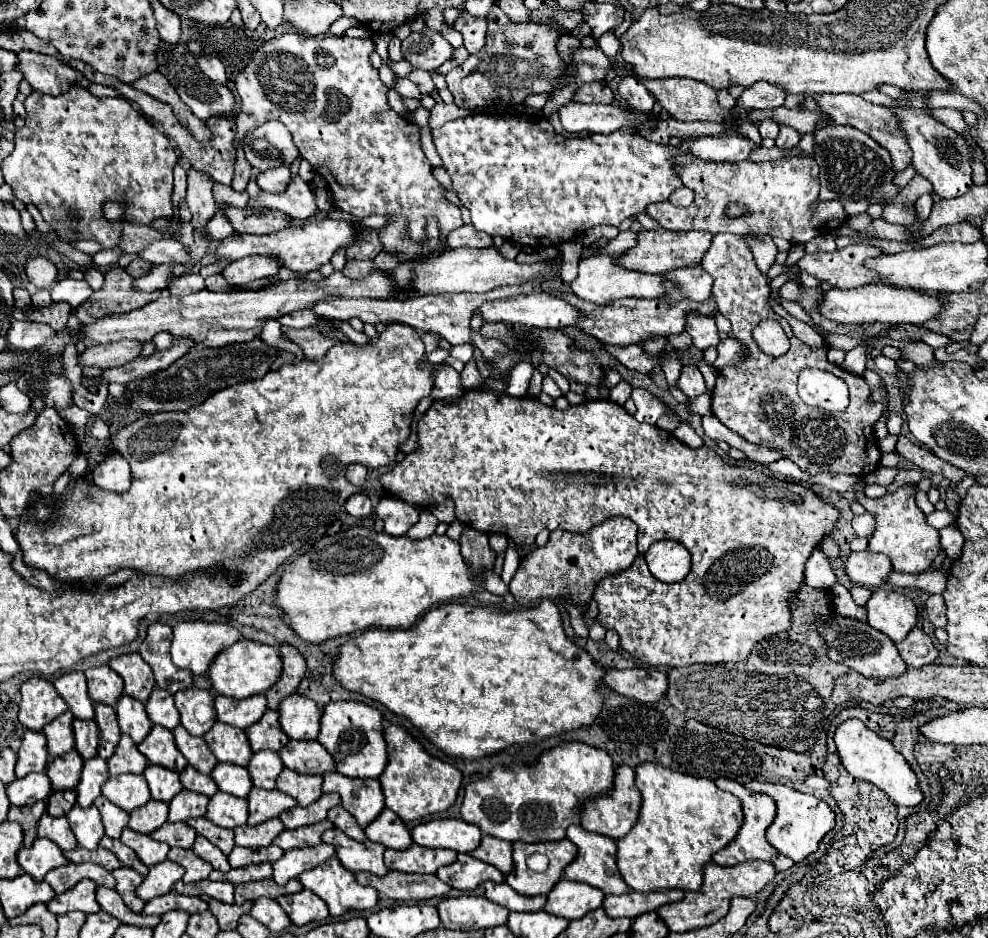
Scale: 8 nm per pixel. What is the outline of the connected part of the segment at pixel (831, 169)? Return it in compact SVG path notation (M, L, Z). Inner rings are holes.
M827 124L821 130L813 132L815 136L815 154L821 168L821 192L837 192L839 202L845 206L849 216L863 214L871 204L881 204L895 198L901 188L893 184L895 168L891 162L891 154L879 146L869 134L853 128L853 126L833 126Z

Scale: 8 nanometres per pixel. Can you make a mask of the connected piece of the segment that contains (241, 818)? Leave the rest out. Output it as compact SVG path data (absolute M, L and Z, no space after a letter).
M217 792L209 800L207 818L221 828L235 828L247 824L247 798L237 798L225 792Z

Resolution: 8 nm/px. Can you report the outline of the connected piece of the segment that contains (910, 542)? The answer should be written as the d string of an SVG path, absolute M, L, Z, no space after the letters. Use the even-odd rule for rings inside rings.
M909 486L899 488L893 494L885 494L883 498L859 500L867 512L877 514L875 516L875 532L869 538L869 550L887 554L893 562L895 572L925 572L931 562L935 560L941 544L939 544L939 532L925 522L925 514L915 504L915 492ZM891 522L891 524L889 524ZM877 540L877 542L875 542Z

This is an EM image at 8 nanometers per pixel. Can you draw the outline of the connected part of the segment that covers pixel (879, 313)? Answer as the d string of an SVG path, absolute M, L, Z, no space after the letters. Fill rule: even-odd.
M867 284L851 290L831 288L817 300L817 308L823 318L839 324L923 324L941 310L941 302L919 290L895 290L885 284Z

